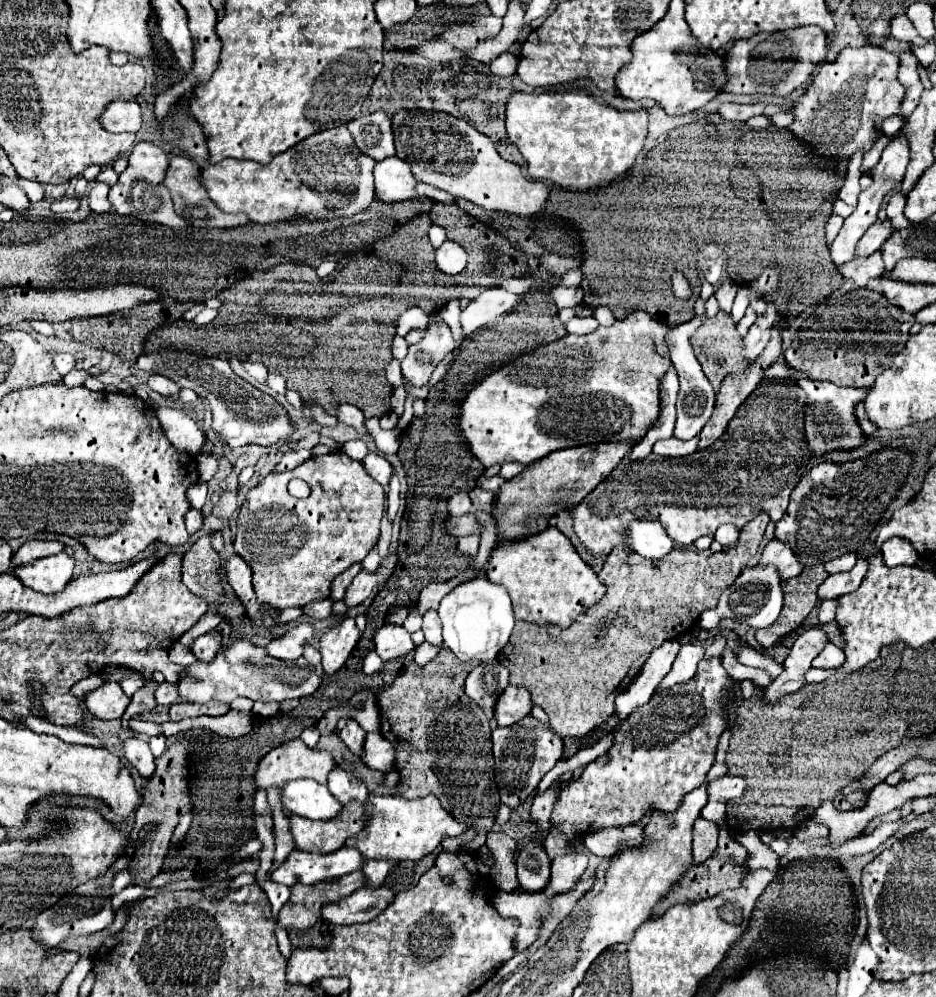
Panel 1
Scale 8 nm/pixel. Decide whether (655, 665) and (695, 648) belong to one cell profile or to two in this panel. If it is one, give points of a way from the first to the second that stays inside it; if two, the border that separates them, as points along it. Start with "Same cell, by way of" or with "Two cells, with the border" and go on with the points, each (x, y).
Two cells, with the border (657, 691), (659, 683), (671, 670), (682, 646)

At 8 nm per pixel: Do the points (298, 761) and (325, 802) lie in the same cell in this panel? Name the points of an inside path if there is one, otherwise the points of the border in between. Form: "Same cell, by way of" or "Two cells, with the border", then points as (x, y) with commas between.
Two cells, with the border (278, 790), (280, 786), (284, 785), (284, 782), (304, 778), (315, 780), (317, 781), (317, 783), (320, 784), (326, 784)

